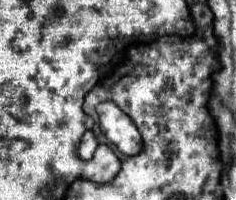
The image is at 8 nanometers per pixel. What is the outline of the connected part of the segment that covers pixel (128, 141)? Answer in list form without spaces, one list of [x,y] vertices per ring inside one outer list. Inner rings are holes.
[[[103,102],[97,106],[101,132],[107,136],[111,144],[119,148],[125,156],[135,156],[141,150],[141,134],[131,118],[115,108],[113,102]]]

